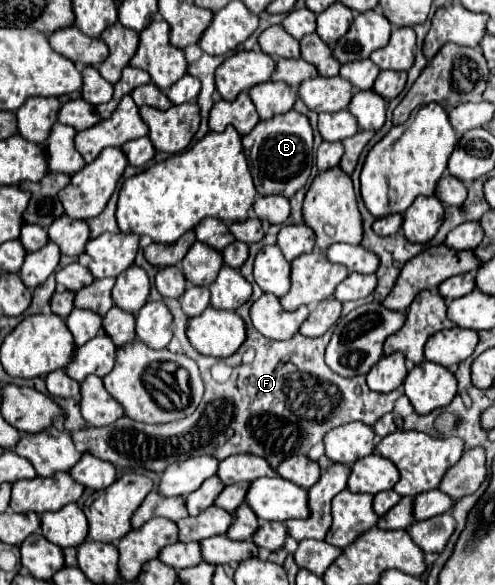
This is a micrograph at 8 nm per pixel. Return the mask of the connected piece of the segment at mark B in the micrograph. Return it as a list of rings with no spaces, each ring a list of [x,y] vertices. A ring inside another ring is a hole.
[[[297,110],[257,122],[257,126],[243,136],[243,148],[247,150],[249,170],[259,194],[281,194],[291,198],[307,184],[313,166],[313,130],[307,116]]]

